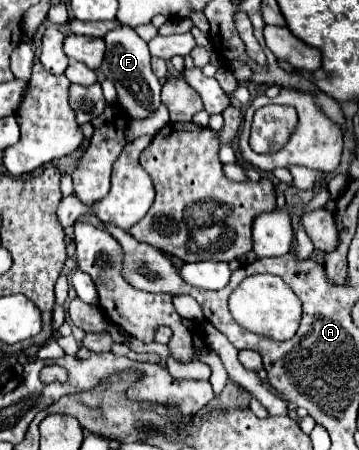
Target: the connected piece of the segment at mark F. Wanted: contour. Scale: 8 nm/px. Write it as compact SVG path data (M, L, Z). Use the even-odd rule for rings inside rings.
M120 25L108 31L104 35L104 43L106 43L106 55L104 55L100 69L106 75L106 79L114 83L120 95L120 105L134 119L148 117L154 111L154 107L160 105L160 83L150 69L148 43L128 25Z

